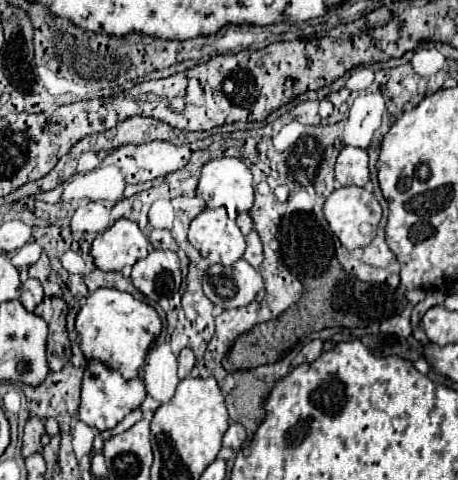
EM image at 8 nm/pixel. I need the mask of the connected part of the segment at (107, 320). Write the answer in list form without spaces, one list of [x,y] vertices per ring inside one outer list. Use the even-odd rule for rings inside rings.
[[[97,288],[81,306],[75,328],[81,336],[79,346],[87,360],[97,360],[107,368],[121,372],[125,380],[133,380],[143,376],[145,356],[155,338],[161,334],[163,324],[153,306],[133,298],[131,294],[117,288]]]

